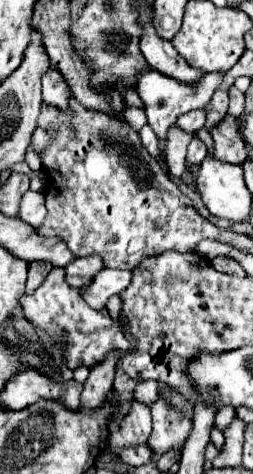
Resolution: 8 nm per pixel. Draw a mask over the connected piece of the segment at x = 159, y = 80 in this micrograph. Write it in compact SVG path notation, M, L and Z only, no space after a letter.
M148 69L148 71L138 75L136 91L142 97L142 101L146 103L144 111L148 115L148 125L154 129L154 133L158 137L158 149L160 149L162 161L164 161L164 141L166 141L166 133L168 133L170 125L174 125L180 115L184 115L184 113L188 113L192 109L202 109L210 101L216 87L222 83L222 77L224 77L224 73L206 73L198 83L186 85L186 83L170 79L170 77L162 75L162 73L154 71L154 69Z

